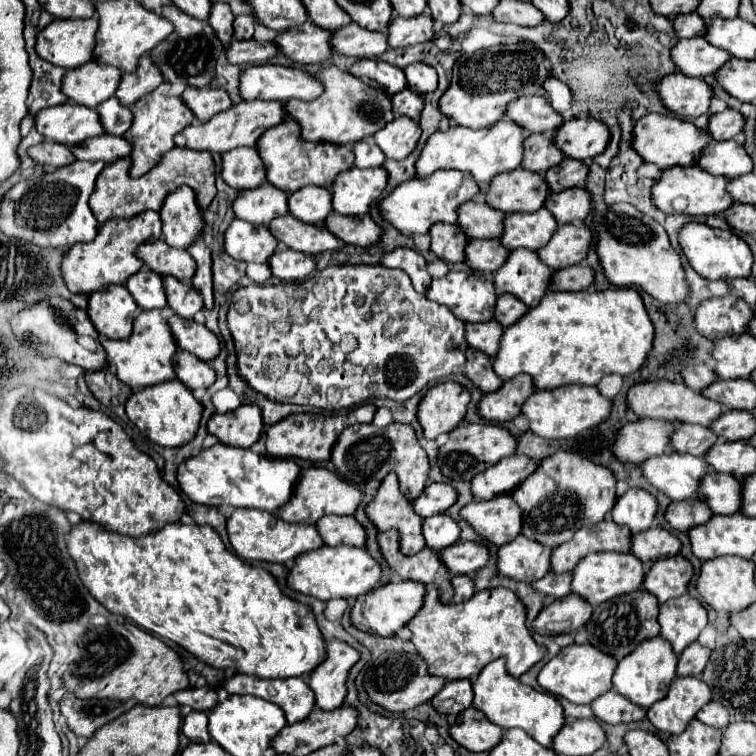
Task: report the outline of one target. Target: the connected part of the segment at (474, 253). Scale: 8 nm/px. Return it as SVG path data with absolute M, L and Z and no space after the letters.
M469 240L467 242L467 266L477 272L491 274L505 264L509 250L499 240Z

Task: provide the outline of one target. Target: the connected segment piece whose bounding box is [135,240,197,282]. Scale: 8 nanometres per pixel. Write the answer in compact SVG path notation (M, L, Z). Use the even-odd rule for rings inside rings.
M163 240L157 242L149 242L149 244L141 244L139 250L135 252L149 270L165 276L175 276L181 282L191 282L191 278L195 276L195 260L189 256L187 250L175 250L171 246L167 246Z

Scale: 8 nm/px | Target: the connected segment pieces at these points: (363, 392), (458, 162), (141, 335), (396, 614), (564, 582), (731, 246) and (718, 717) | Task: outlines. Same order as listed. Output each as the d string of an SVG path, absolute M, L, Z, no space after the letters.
M339 264L339 266L327 266L313 276L301 280L301 282L289 282L289 284L265 284L265 286L241 286L233 292L231 304L227 310L227 326L235 342L237 352L237 374L259 394L269 398L271 402L279 404L297 404L297 406L311 406L329 414L343 412L347 408L363 404L363 400L369 398L389 398L397 402L405 402L411 396L419 394L429 384L437 382L439 378L459 372L465 364L465 324L457 320L451 310L445 306L427 300L423 294L417 294L411 286L409 276L403 270L391 270L385 266L367 266L367 264Z
M499 120L489 128L471 130L463 126L451 126L445 132L435 132L427 138L415 168L419 178L427 178L437 170L461 170L469 172L477 184L487 184L495 174L511 172L521 166L523 160L523 130L511 120Z
M143 310L133 322L133 332L127 340L103 338L101 344L107 352L107 364L115 366L115 376L123 380L123 384L127 384L133 392L175 378L171 358L177 352L177 346L165 318L161 316L161 310Z
M411 580L383 584L355 600L355 606L351 610L351 624L373 636L395 636L395 632L399 628L403 628L407 624L407 620L419 612L421 604L423 604L423 594L425 594L425 586L411 582Z
M549 572L545 574L539 582L533 582L531 588L535 592L541 592L545 596L551 596L551 598L563 598L571 592L571 574L555 574L555 572Z
M687 222L683 230L679 230L679 246L689 260L689 266L707 280L733 280L733 278L745 278L751 274L753 256L749 246L737 238L731 230L719 230L711 228L703 222Z
M709 702L707 706L703 706L703 710L699 710L699 714L695 716L697 720L701 720L707 726L719 728L723 730L729 724L729 712L725 706L717 704L717 702Z

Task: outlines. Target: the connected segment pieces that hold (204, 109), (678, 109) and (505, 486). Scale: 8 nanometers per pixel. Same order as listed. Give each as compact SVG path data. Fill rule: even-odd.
M187 86L181 98L191 108L191 112L199 118L199 122L207 122L213 114L223 112L231 106L231 98L225 94L225 90L213 90L213 88L201 90Z
M673 72L655 84L655 92L659 100L675 112L679 118L693 118L709 112L711 102L711 86L701 78L691 78L681 72Z
M523 454L507 456L471 480L471 494L475 500L491 500L499 494L509 494L533 472L535 462L531 458Z

